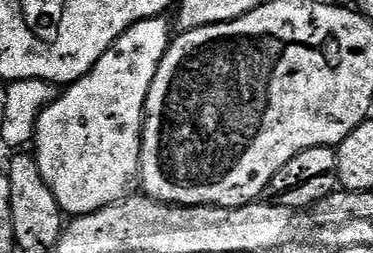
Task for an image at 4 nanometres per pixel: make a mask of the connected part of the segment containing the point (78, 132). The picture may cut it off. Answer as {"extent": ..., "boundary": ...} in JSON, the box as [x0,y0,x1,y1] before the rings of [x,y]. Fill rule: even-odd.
{"extent":[33,17,173,216],"boundary":[[[166,17],[146,18],[144,22],[138,22],[128,28],[118,40],[113,43],[109,49],[101,56],[101,60],[97,60],[97,64],[87,73],[84,78],[70,83],[60,93],[59,97],[51,103],[50,106],[44,108],[43,113],[38,118],[38,126],[35,128],[33,139],[33,157],[41,168],[41,176],[45,180],[45,184],[49,184],[49,188],[53,192],[53,196],[57,200],[57,204],[62,208],[64,215],[78,216],[80,214],[92,214],[101,208],[105,208],[109,204],[119,202],[121,199],[128,197],[131,185],[136,185],[137,179],[141,174],[141,163],[143,161],[143,116],[147,109],[147,97],[149,96],[149,88],[153,84],[153,76],[157,72],[157,68],[161,64],[161,60],[165,56],[168,46],[171,44],[173,31],[167,27]]]}

